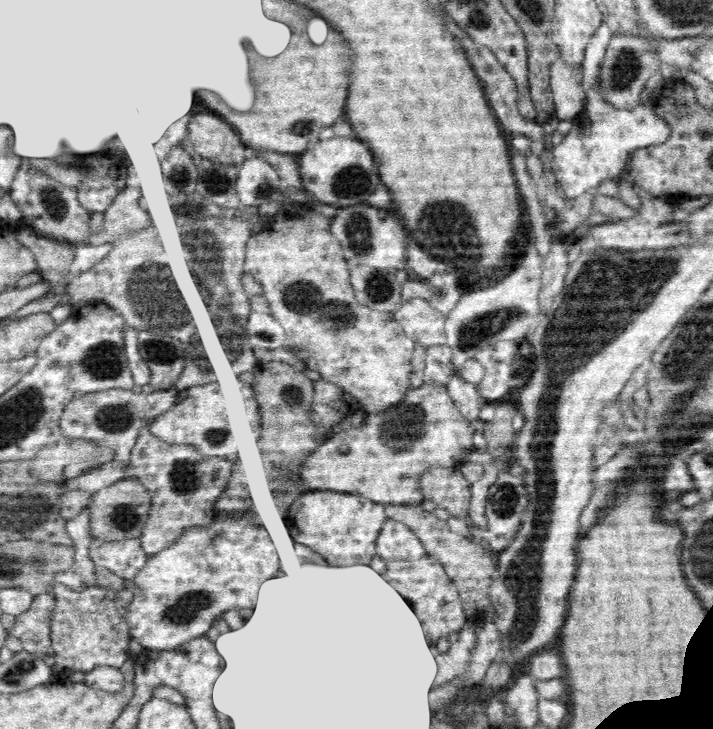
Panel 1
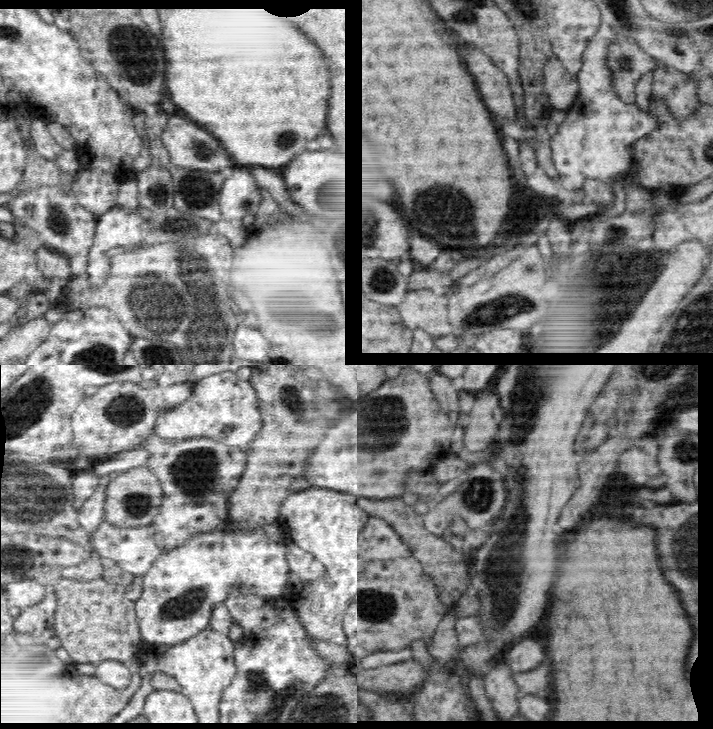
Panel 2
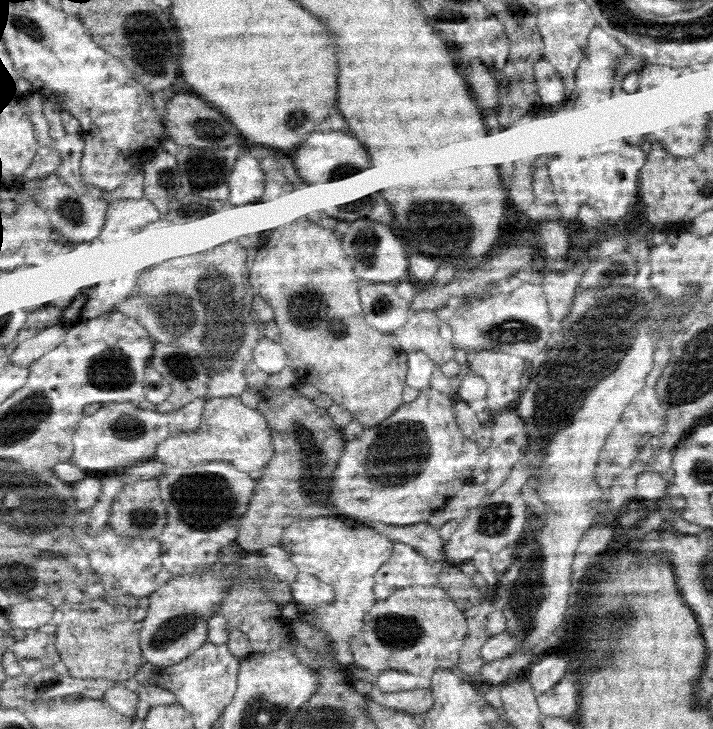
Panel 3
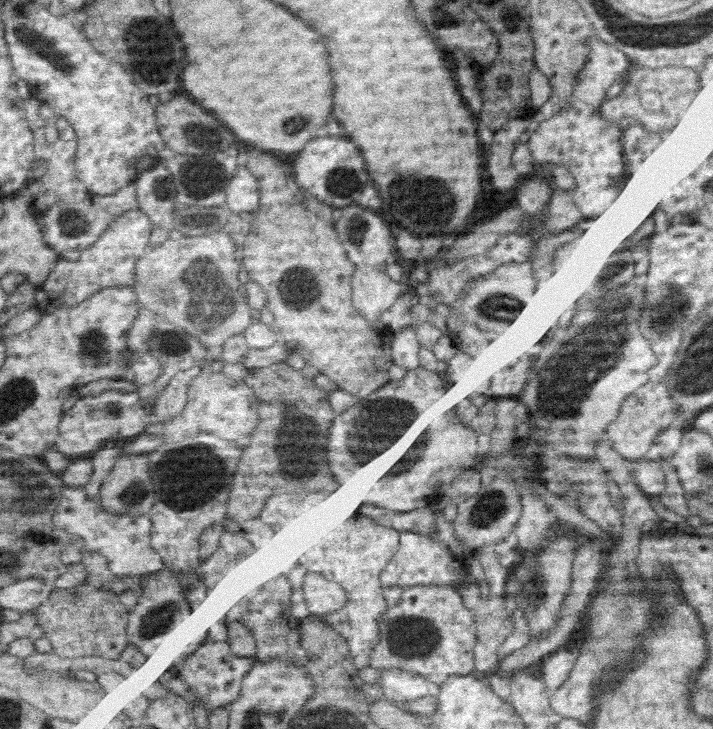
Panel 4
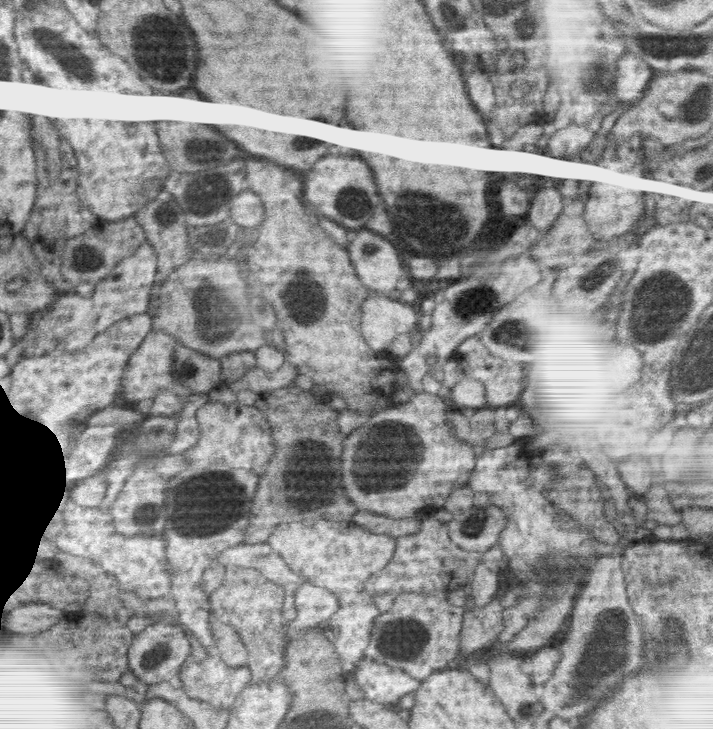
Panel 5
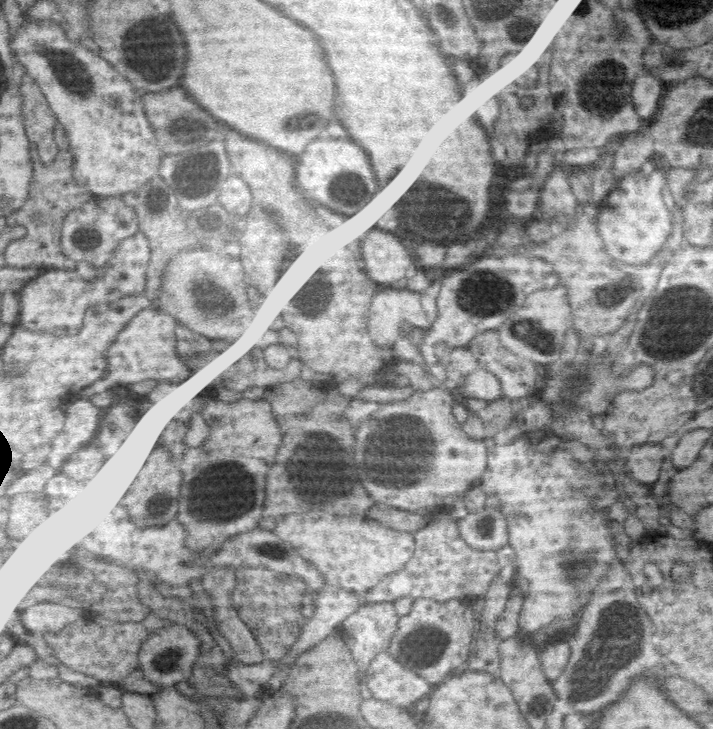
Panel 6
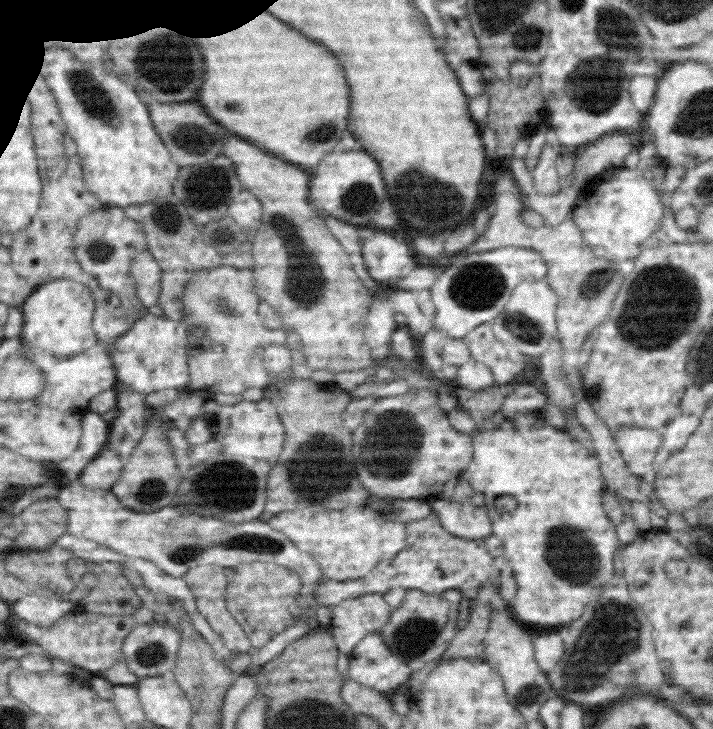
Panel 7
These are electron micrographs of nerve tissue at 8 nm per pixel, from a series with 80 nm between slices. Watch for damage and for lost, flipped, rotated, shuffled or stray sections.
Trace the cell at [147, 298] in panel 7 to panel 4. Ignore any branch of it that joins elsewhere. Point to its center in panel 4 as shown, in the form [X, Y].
[110, 263]

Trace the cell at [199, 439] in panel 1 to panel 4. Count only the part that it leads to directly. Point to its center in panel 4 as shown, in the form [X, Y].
[215, 405]

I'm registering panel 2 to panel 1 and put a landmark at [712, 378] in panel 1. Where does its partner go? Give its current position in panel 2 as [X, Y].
[689, 372]

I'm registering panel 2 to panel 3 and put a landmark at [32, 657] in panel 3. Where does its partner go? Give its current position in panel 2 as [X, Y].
[28, 636]

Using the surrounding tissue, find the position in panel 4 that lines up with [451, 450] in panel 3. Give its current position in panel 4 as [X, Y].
[448, 436]

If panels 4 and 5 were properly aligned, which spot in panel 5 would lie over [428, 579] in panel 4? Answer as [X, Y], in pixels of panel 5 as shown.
[416, 581]

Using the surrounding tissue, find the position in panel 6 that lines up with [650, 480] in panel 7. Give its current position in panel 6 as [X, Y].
[658, 487]

